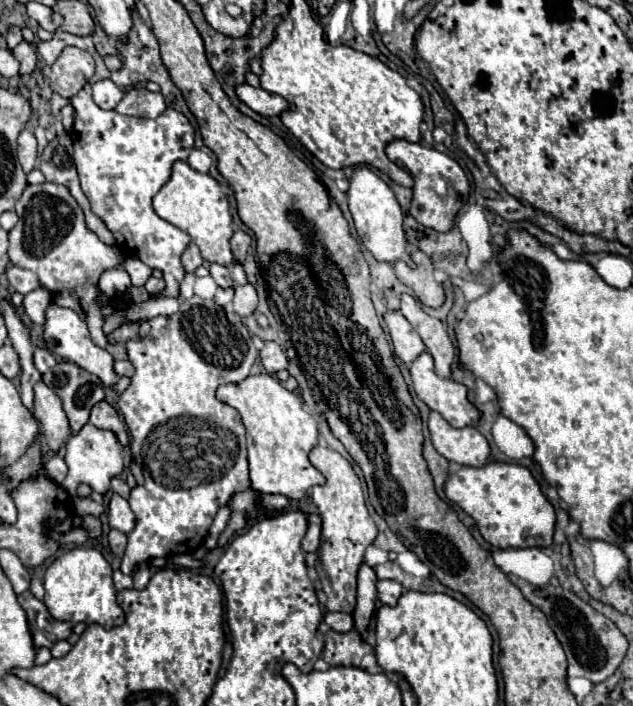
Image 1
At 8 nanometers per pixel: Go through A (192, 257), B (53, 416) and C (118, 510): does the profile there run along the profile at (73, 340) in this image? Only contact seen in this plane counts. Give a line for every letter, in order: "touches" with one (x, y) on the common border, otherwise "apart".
A: apart
B: apart
C: apart

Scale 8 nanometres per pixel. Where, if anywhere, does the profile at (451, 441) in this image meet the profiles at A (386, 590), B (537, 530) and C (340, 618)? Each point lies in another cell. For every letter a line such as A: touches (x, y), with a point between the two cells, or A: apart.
A: apart
B: touches (472, 465)
C: apart

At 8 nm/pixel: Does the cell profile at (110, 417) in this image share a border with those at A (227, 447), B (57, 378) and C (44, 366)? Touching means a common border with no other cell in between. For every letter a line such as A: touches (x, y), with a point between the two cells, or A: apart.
A: touches (125, 425)
B: touches (93, 407)
C: apart

